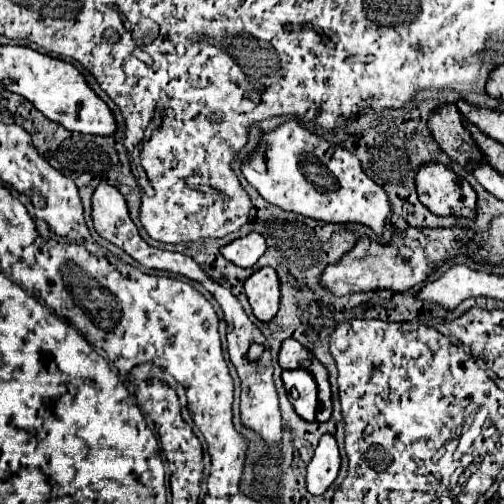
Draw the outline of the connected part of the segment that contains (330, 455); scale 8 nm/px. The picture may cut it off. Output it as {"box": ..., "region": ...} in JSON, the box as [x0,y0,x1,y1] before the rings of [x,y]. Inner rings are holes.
{"box":[305,434,341,496],"region":[[[331,434],[321,436],[319,446],[315,448],[315,456],[307,466],[307,476],[305,476],[307,490],[315,496],[321,496],[337,478],[339,466],[341,466],[341,458],[335,438]]]}

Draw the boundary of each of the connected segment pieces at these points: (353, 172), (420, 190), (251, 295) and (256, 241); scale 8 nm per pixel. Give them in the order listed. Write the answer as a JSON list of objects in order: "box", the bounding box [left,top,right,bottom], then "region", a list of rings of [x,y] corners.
[{"box":[241,118,391,234],"region":[[[295,118],[283,122],[281,126],[277,126],[271,132],[263,132],[261,140],[259,140],[259,150],[263,150],[265,156],[265,164],[267,170],[263,174],[255,172],[251,166],[241,164],[241,172],[245,176],[245,180],[271,204],[289,210],[289,212],[297,212],[315,220],[323,220],[323,222],[361,222],[365,226],[369,226],[373,232],[381,234],[385,220],[391,214],[391,206],[387,202],[387,194],[383,192],[381,186],[377,186],[361,168],[361,162],[357,160],[355,154],[351,154],[349,150],[345,150],[343,146],[325,140],[323,136],[313,134],[311,130],[307,130],[305,126],[301,126]]]},{"box":[415,162,475,216],"region":[[[425,162],[415,174],[415,186],[419,200],[431,212],[439,216],[475,216],[475,190],[465,178],[457,176],[449,166],[443,166],[439,162]]]},{"box":[245,268,279,322],"region":[[[259,268],[245,280],[245,294],[253,316],[261,322],[275,318],[279,310],[279,278],[271,268]]]},{"box":[221,232,267,268],"region":[[[249,232],[247,236],[237,238],[237,240],[233,240],[231,244],[223,246],[223,248],[221,248],[221,254],[223,254],[223,258],[227,258],[229,262],[233,262],[235,266],[253,268],[253,264],[263,256],[265,248],[267,248],[267,246],[265,246],[265,238],[263,238],[261,234]]]}]

